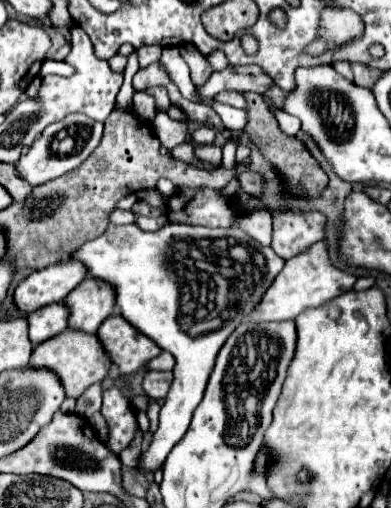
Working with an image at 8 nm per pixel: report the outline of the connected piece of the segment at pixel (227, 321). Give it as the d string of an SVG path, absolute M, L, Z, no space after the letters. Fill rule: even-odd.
M109 224L109 228L99 238L83 244L73 254L73 258L77 258L89 268L89 276L113 284L117 290L119 314L139 332L143 332L155 344L159 344L163 350L171 352L177 360L173 368L173 376L175 376L173 384L159 412L159 428L153 434L153 442L147 454L143 454L141 458L141 466L145 470L155 472L165 462L165 456L171 452L171 448L187 432L191 416L199 406L207 380L213 372L217 352L231 336L231 332L241 322L245 322L249 312L253 312L253 308L259 304L269 284L285 266L285 260L281 260L269 246L261 246L259 242L253 242L251 236L241 228L203 228L203 226L187 226L187 224L165 224L157 232L143 232L137 224L127 224L127 226ZM223 236L233 238L237 242L255 244L255 250L259 250L267 260L267 278L263 280L261 286L255 286L249 300L241 302L239 304L241 310L235 314L215 314L215 302L201 300L201 290L189 290L189 280L185 280L189 272L181 272L183 240L201 240L201 238L215 240Z

